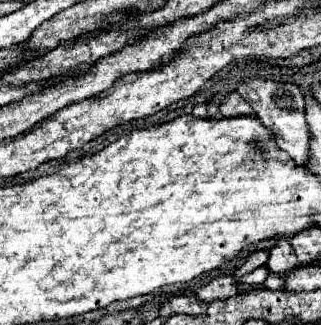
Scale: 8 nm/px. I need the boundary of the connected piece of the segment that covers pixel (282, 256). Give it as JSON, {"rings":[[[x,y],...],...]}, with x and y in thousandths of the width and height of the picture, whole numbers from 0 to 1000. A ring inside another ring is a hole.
{"rings":[[[869,738],[844,769],[838,769],[838,800],[832,800],[832,825],[857,843],[894,843],[907,831],[919,831],[925,794],[913,788],[913,763],[894,738]]]}

